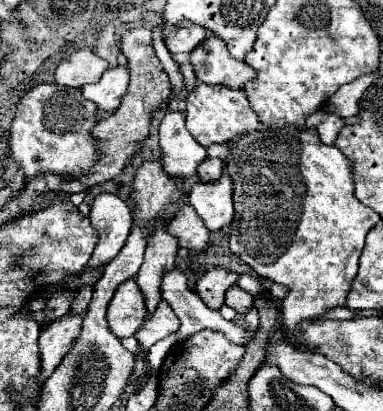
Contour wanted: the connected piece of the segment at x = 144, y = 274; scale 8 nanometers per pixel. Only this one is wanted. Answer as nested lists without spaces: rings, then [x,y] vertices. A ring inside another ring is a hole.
[[[157,228],[157,232],[147,236],[145,260],[137,272],[135,282],[143,292],[149,314],[161,302],[161,280],[165,272],[173,270],[177,248],[177,240],[171,234],[167,234],[165,228]]]

